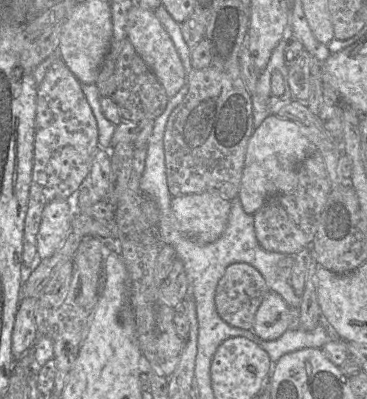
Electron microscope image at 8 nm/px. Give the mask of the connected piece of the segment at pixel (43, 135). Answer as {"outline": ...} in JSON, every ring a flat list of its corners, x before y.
{"outline":[[56,57,38,88,33,175,23,237,22,283,40,261,37,234,45,206,57,199,68,199,79,189,100,147,97,120,82,84,61,57]]}

